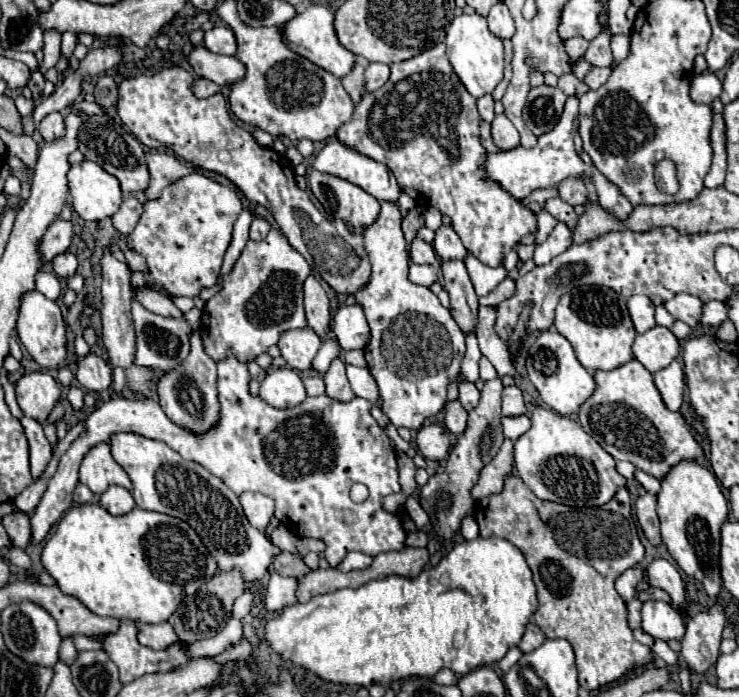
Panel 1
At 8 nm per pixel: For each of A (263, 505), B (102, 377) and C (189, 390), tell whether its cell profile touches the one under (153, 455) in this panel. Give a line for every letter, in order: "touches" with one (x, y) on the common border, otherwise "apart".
A: touches (247, 517)
B: apart
C: apart

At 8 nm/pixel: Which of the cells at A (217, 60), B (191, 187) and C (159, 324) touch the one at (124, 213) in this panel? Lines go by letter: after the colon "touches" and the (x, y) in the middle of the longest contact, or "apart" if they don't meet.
A: apart
B: touches (138, 220)
C: apart

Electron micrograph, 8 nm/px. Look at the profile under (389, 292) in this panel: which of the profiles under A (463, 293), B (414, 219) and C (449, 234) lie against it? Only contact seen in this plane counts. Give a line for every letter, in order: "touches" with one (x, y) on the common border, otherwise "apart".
A: touches (455, 321)
B: touches (404, 235)
C: apart

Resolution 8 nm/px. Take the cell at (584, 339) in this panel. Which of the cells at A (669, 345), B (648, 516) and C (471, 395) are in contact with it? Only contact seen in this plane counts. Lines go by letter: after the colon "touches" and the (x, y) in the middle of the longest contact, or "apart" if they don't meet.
A: touches (631, 346)
B: apart
C: apart

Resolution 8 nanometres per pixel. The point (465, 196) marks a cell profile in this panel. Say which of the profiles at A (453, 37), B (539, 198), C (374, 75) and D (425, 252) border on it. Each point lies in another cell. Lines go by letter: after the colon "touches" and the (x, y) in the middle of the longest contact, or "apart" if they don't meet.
A: touches (456, 74)
B: touches (527, 207)
C: touches (383, 83)
D: apart

